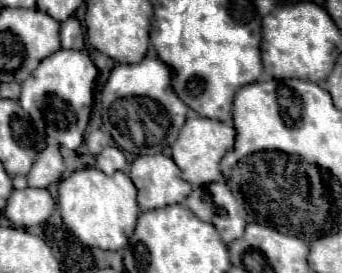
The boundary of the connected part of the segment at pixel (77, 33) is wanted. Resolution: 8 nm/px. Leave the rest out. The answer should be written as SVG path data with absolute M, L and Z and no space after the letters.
M71 17L61 23L61 47L65 49L83 49L83 27L77 17Z

